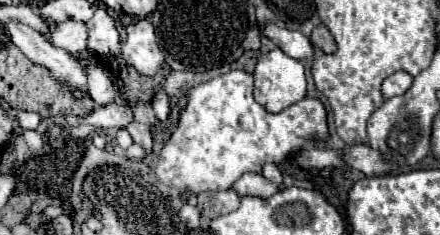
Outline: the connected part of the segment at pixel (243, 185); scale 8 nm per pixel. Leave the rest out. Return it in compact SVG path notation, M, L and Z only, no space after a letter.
M245 173L245 175L241 175L241 177L235 181L233 191L235 191L239 197L251 195L251 197L269 199L271 195L277 193L277 187L275 187L271 181L267 181L263 175L259 175L259 173Z

